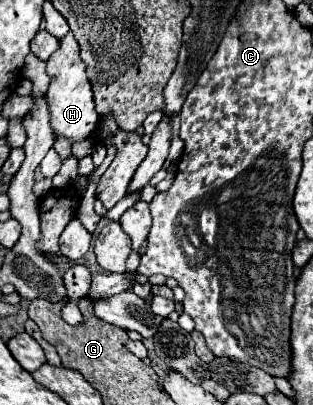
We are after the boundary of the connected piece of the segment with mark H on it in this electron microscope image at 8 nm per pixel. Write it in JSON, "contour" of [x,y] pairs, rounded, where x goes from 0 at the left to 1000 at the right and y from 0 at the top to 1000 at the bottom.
{"contour":[[[214,81],[195,96],[188,121],[157,141],[150,151],[150,185],[163,190],[157,210],[157,254],[163,254],[163,319],[176,338],[208,338],[227,353],[265,348],[304,323],[304,304],[316,299],[316,284],[304,279],[297,259],[297,230],[284,195],[272,185],[272,156],[252,141],[252,111],[227,81]]]}

